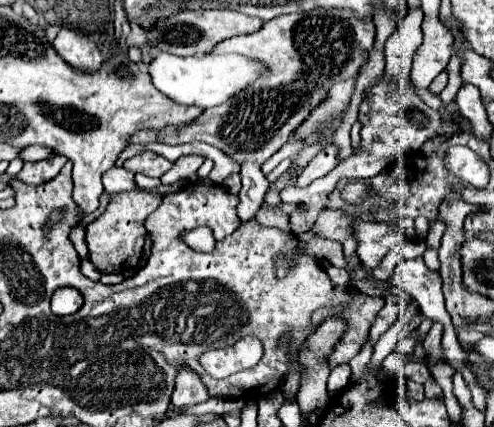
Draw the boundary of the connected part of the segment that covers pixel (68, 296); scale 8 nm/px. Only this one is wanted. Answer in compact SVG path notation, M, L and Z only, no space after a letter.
M58 288L52 294L52 312L56 316L74 314L80 308L80 294L74 288Z

